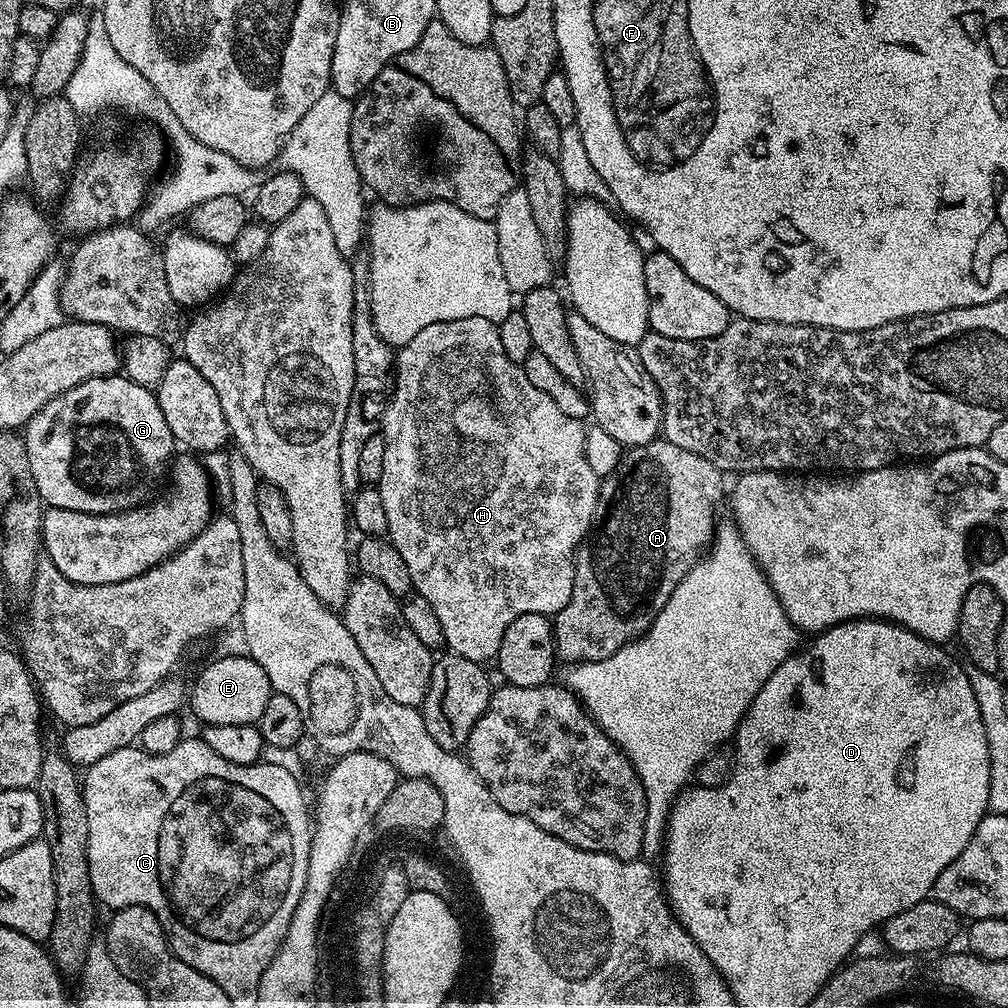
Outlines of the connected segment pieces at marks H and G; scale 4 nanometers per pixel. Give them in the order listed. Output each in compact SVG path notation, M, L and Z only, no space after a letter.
M487 315L434 322L426 326L426 330L418 330L418 334L414 334L414 338L410 338L410 342L406 342L395 353L394 387L390 392L382 425L386 458L382 458L382 478L378 485L382 494L382 507L386 510L386 536L398 550L402 562L406 562L412 588L422 598L426 598L434 614L438 614L444 642L451 655L470 658L475 664L495 661L500 652L502 634L506 626L514 622L514 618L522 614L542 614L552 618L562 610L562 606L566 606L566 602L570 602L576 552L592 527L601 482L601 477L596 476L586 462L584 430L585 425L581 421L570 418L570 414L562 414L562 410L558 410L558 405L548 395L542 394L542 390L537 390L531 384L521 365L506 358L502 351L499 327L492 324Z
M123 374L90 378L55 396L42 406L42 410L38 410L38 414L34 414L34 418L30 418L22 437L43 503L49 508L78 510L86 514L139 508L153 495L156 479L165 475L166 465L174 456L170 426L166 426L166 417L162 415L162 406L158 406L155 391L138 386L138 382L129 380Z

